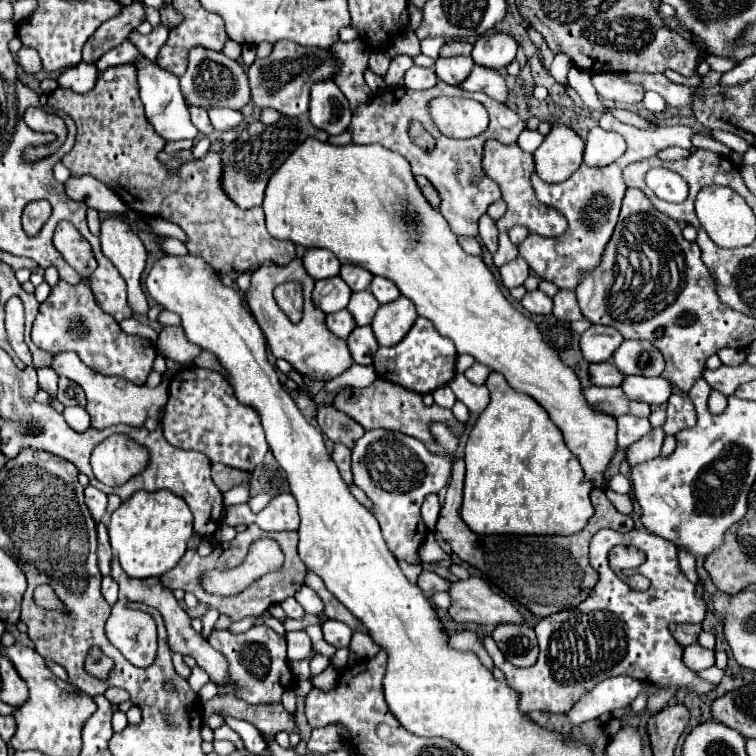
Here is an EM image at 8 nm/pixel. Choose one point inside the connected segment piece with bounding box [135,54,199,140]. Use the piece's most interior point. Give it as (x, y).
(165, 108)

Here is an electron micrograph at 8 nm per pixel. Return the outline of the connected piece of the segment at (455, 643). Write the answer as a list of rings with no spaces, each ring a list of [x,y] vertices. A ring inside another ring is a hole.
[[[457,632],[453,636],[449,636],[449,646],[451,648],[457,648],[461,652],[475,652],[477,658],[481,660],[481,664],[487,668],[487,670],[493,670],[493,660],[489,658],[489,654],[483,650],[483,644],[479,640],[479,636],[475,632]]]

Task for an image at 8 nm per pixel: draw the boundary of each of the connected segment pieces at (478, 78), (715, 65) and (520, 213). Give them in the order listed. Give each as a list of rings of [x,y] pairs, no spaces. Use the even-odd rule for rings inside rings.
[[[475,66],[471,76],[461,84],[461,88],[469,90],[469,92],[483,92],[503,104],[507,102],[507,96],[509,96],[505,76],[501,72],[495,72],[495,70],[483,68],[483,66]]]
[[[707,56],[705,62],[711,66],[711,70],[715,72],[729,72],[735,64],[729,58],[721,58],[721,56]]]
[[[489,140],[485,144],[485,154],[483,154],[483,168],[487,172],[489,178],[493,178],[503,192],[503,200],[507,202],[507,212],[503,218],[499,218],[495,224],[499,228],[499,232],[507,232],[513,226],[525,226],[530,232],[537,233],[539,236],[557,237],[566,231],[568,223],[563,214],[559,214],[557,210],[541,204],[535,198],[535,192],[531,188],[531,172],[533,172],[533,156],[523,152],[517,144],[513,146],[505,146],[499,144],[495,140]]]

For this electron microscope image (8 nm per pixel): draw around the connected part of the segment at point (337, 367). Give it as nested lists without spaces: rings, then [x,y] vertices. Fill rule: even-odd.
[[[293,258],[293,262],[289,262],[287,266],[263,264],[263,266],[253,270],[251,288],[245,292],[245,300],[249,302],[249,310],[255,314],[259,326],[263,328],[265,338],[267,338],[267,346],[275,358],[287,360],[299,374],[309,376],[313,380],[331,380],[331,378],[343,374],[353,364],[353,358],[347,350],[345,340],[335,338],[335,334],[331,334],[327,330],[325,314],[313,306],[313,302],[311,302],[313,284],[315,284],[315,280],[305,272],[301,258]],[[289,280],[299,282],[303,286],[305,306],[303,306],[303,320],[299,324],[291,324],[291,320],[279,310],[279,306],[273,298],[275,286],[289,282]]]

